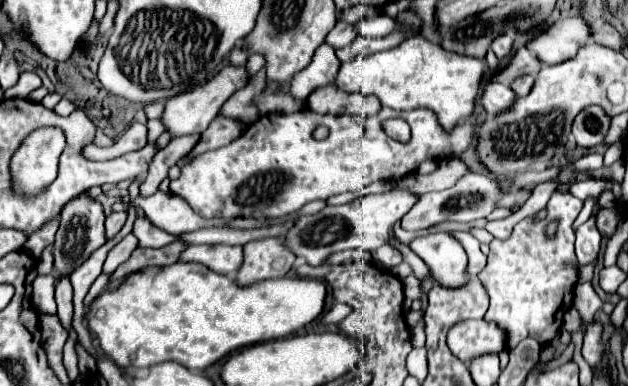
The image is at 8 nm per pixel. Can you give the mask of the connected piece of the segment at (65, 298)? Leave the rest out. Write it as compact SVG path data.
M62 276L62 280L56 282L56 304L58 304L58 316L68 330L72 324L72 284L68 276Z

